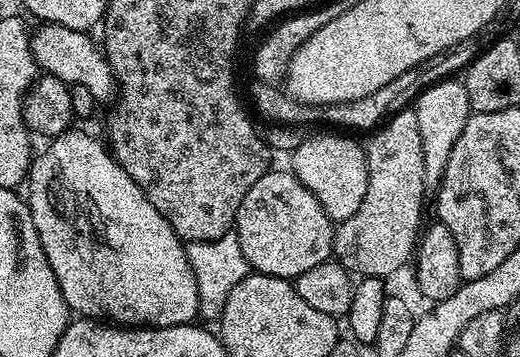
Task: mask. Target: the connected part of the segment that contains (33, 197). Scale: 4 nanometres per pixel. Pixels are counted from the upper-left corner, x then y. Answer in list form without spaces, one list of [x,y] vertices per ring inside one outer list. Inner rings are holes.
[[[70,129],[63,132],[62,135],[50,138],[48,143],[49,148],[42,155],[40,152],[29,168],[27,202],[31,217],[35,221],[35,229],[39,233],[41,248],[43,253],[47,253],[47,261],[55,273],[55,281],[59,281],[60,291],[68,303],[70,312],[84,318],[98,318],[122,326],[174,327],[177,324],[192,322],[200,314],[197,278],[187,261],[185,243],[175,233],[175,229],[171,229],[167,217],[163,217],[163,213],[159,213],[159,209],[155,209],[155,205],[151,205],[151,201],[147,201],[143,189],[139,189],[139,185],[135,185],[135,181],[131,181],[131,177],[127,177],[127,169],[118,165],[117,158],[102,140],[100,143],[95,136],[88,135],[85,131]]]

